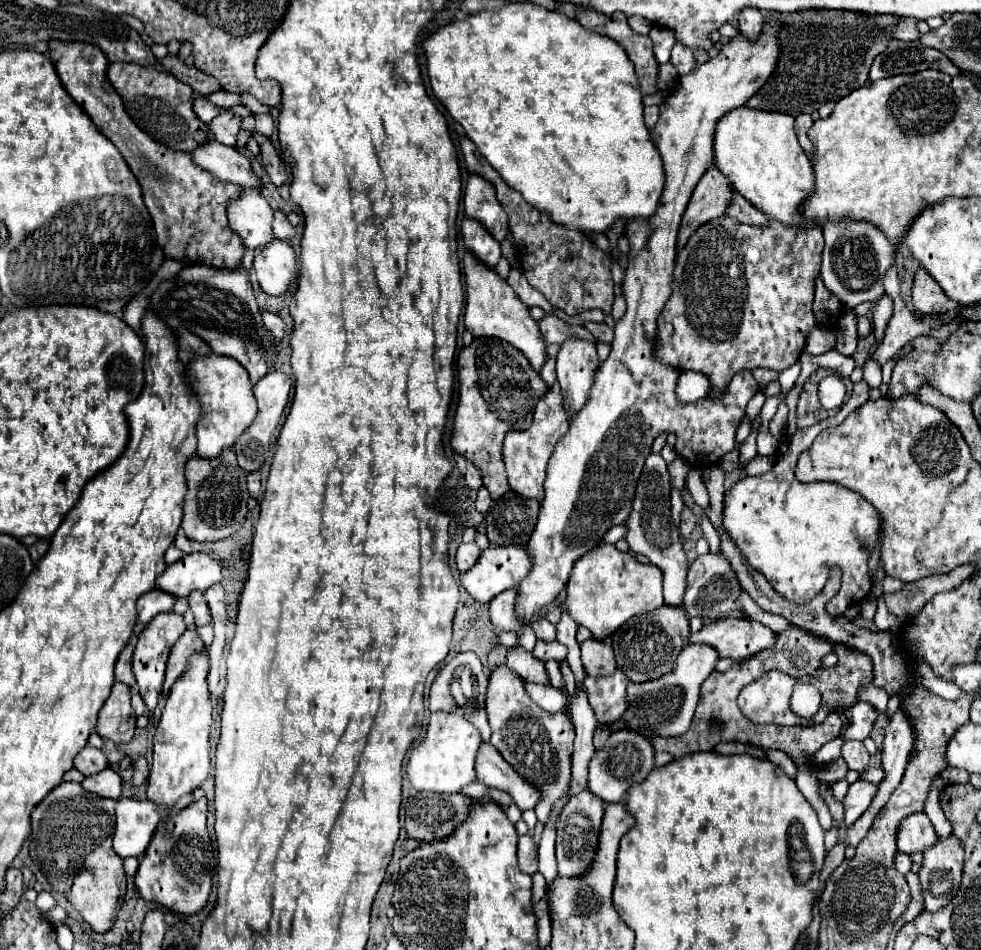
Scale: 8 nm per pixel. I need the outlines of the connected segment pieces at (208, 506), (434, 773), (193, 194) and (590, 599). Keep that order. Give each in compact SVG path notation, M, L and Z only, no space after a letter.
M223 450L215 458L199 458L197 454L187 462L187 496L183 502L183 522L181 528L187 538L203 542L203 540L219 540L235 534L247 516L247 472L239 468L233 450Z
M435 712L429 716L423 740L413 748L407 762L407 778L415 790L433 790L439 794L459 792L469 782L475 782L475 756L481 746L481 736L463 716Z
M49 40L47 46L57 76L69 96L85 110L97 130L119 148L131 172L139 180L145 206L153 216L157 242L167 252L165 256L181 260L185 264L203 260L211 266L237 268L241 264L245 246L241 244L239 236L229 228L225 208L233 196L239 196L241 186L217 180L203 168L195 168L191 154L169 150L163 144L157 144L145 132L141 132L125 112L121 96L117 96L115 88L109 84L105 76L109 62L97 46L87 42L61 40Z
M605 542L573 564L565 594L561 606L579 626L589 628L597 640L609 638L631 616L653 612L653 608L665 604L663 572L653 564L635 562L629 554L623 554L613 544Z

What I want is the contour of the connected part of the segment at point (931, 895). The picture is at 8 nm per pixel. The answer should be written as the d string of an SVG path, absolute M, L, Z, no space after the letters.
M955 834L939 838L931 848L923 850L919 880L927 910L939 910L955 896L961 884L963 848Z

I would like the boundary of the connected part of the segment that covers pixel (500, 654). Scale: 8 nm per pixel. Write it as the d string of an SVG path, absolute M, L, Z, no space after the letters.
M493 646L493 650L489 652L489 668L491 670L497 668L497 666L501 666L501 664L505 664L505 652L507 652L507 648Z

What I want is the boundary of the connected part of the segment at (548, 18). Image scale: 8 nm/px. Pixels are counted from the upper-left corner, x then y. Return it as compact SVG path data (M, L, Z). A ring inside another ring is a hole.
M507 4L493 10L481 10L477 14L467 16L465 20L455 20L451 24L439 26L433 34L423 40L423 50L427 56L427 74L429 84L437 100L447 108L447 112L465 128L467 136L477 144L479 152L489 160L489 164L503 176L503 180L521 192L529 204L549 212L557 224L565 224L567 228L577 228L581 232L607 232L615 218L637 218L637 216L651 216L657 208L657 200L663 188L663 172L661 172L661 158L653 148L649 130L643 122L643 104L641 92L635 78L635 70L631 60L627 58L625 50L605 34L591 32L577 24L577 20L557 12L547 10L535 4Z

